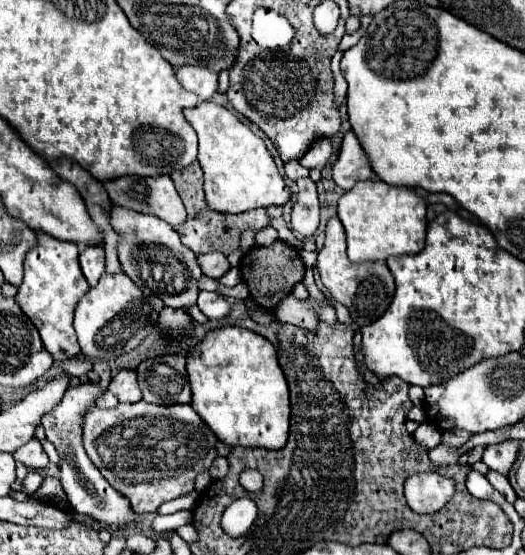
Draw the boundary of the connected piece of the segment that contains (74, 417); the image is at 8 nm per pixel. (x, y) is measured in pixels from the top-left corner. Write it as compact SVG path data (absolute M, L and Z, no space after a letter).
M81 383L79 387L67 387L61 403L41 417L47 439L55 445L59 453L59 469L61 469L61 483L67 491L69 503L77 513L83 513L103 525L127 529L137 523L137 513L131 509L129 499L125 499L119 491L115 491L109 481L99 473L99 469L91 463L83 449L83 415L95 405L95 401L107 389L99 387L97 383Z

